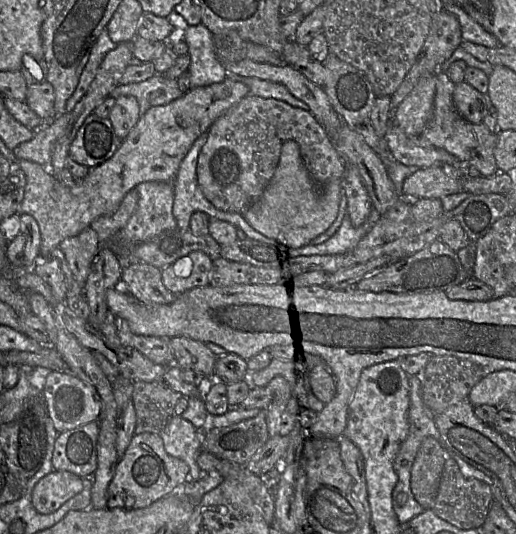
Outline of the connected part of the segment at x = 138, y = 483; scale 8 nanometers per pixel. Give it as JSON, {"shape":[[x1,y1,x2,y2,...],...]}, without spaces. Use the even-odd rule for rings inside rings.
{"shape":[[147,432,134,435,117,463,115,474,108,486,107,508,134,510,148,507,180,490,181,485,188,480,189,470,186,462,167,454,160,435]]}

